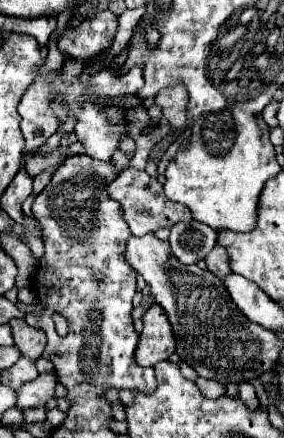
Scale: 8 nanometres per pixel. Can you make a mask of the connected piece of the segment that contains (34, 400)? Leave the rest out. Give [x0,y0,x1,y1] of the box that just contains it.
[16,373,56,411]

